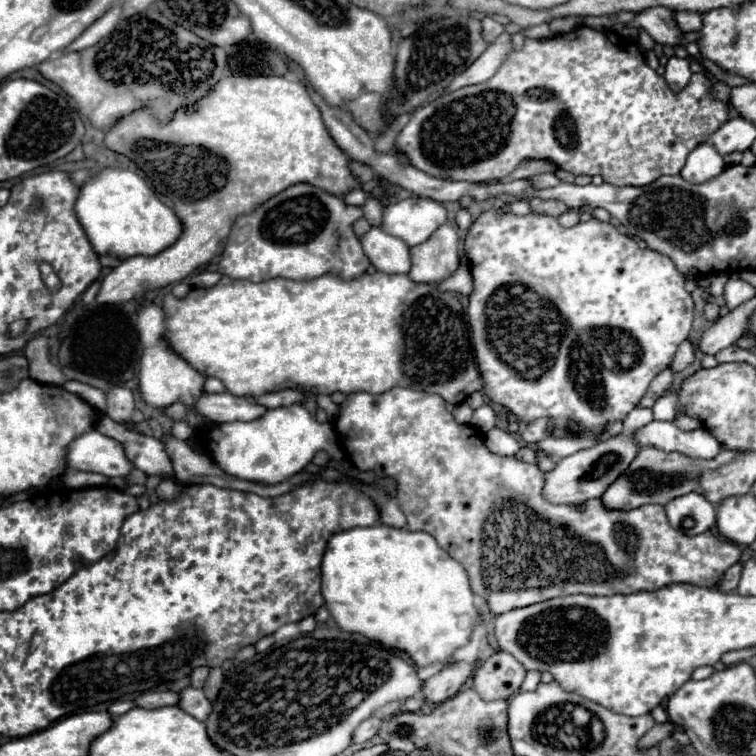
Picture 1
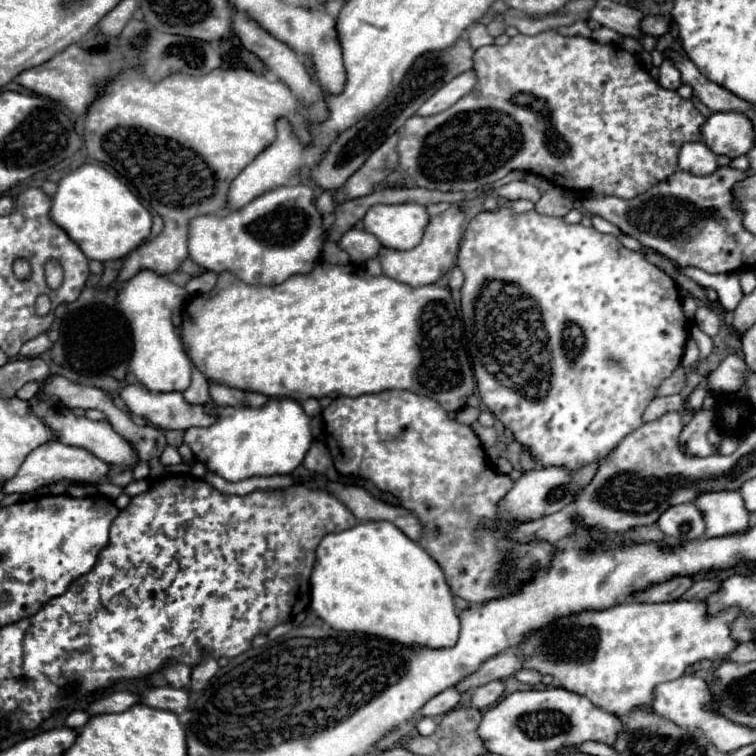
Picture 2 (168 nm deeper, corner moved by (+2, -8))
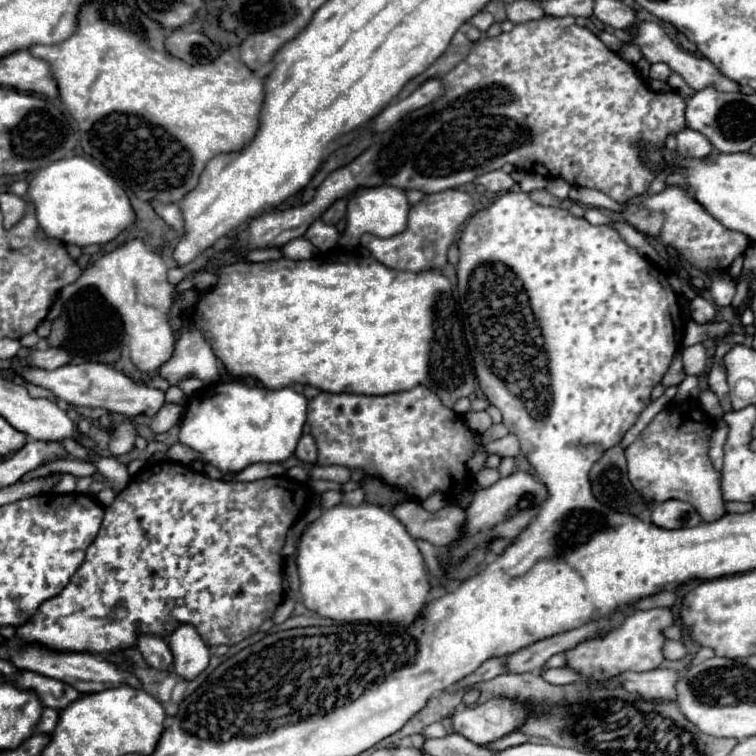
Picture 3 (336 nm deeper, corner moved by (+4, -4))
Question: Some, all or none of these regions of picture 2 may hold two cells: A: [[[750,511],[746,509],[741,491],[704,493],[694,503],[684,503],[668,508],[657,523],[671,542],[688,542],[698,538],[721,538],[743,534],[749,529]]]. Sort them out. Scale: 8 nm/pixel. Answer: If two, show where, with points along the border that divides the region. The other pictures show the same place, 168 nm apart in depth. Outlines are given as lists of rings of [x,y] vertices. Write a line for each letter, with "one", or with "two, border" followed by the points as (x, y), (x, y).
A: two, border (692, 503), (703, 517), (705, 536)

